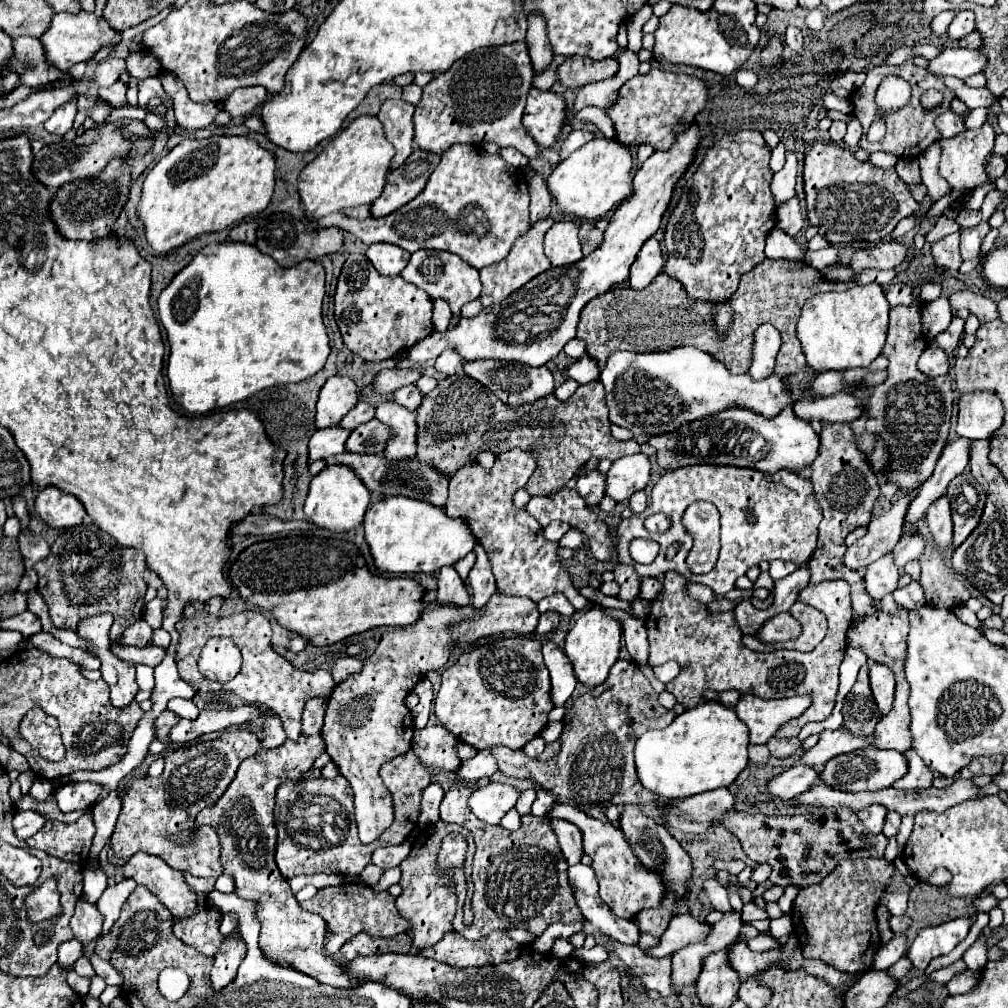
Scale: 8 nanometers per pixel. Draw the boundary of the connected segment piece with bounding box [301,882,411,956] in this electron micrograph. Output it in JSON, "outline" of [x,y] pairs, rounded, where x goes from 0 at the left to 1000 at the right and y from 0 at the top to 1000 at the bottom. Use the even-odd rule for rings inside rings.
{"outline":[[[342,875],[338,879],[328,879],[328,881],[318,881],[309,893],[299,895],[299,901],[313,905],[324,913],[324,946],[334,946],[336,940],[354,929],[356,925],[368,927],[368,929],[394,929],[408,925],[408,917],[396,907],[392,901],[392,891],[386,885],[370,885],[368,879],[362,875]]]}

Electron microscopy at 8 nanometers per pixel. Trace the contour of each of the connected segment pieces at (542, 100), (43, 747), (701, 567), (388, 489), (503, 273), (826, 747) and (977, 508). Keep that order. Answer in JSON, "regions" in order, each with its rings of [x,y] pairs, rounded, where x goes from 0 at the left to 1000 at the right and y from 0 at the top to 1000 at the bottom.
{"regions":[[[[527,87],[519,113],[519,123],[537,147],[545,147],[555,137],[561,119],[563,119],[563,103],[557,93]]],[[[33,702],[21,716],[21,730],[41,746],[43,752],[55,756],[64,750],[64,742],[55,712],[47,710],[41,702]]],[[[689,498],[680,508],[680,524],[689,536],[688,546],[682,552],[682,562],[689,569],[701,569],[707,565],[713,552],[713,508],[703,498]]],[[[340,448],[336,452],[332,452],[328,458],[332,460],[342,460],[348,466],[352,466],[352,470],[360,476],[360,480],[368,486],[368,488],[378,488],[382,492],[386,490],[398,490],[404,494],[412,494],[412,496],[422,496],[428,498],[432,502],[441,502],[443,496],[443,472],[439,472],[436,466],[432,466],[428,460],[418,458],[414,452],[410,454],[400,454],[400,456],[384,456],[382,452],[370,452],[370,450],[348,450],[348,448]]],[[[543,214],[543,216],[537,216],[533,220],[527,222],[527,226],[523,228],[523,232],[515,234],[507,246],[507,250],[503,252],[503,256],[499,256],[495,262],[487,262],[483,266],[477,266],[477,280],[479,280],[479,290],[475,294],[475,298],[479,303],[479,306],[487,305],[487,302],[495,302],[499,300],[507,290],[515,288],[519,282],[523,282],[525,278],[529,278],[531,274],[539,272],[541,268],[547,266],[547,260],[545,256],[539,252],[539,234],[543,232],[543,228],[551,222],[553,218]]],[[[836,718],[830,722],[830,724],[818,724],[814,726],[814,732],[813,736],[801,744],[797,748],[797,758],[801,760],[809,760],[809,762],[816,762],[820,754],[832,750],[832,748],[840,748],[844,744],[850,744],[850,742],[858,742],[860,738],[864,738],[866,734],[856,732],[856,730],[844,730]]],[[[955,468],[943,476],[939,492],[943,492],[945,506],[945,544],[951,544],[969,524],[979,492],[961,468]]]]}

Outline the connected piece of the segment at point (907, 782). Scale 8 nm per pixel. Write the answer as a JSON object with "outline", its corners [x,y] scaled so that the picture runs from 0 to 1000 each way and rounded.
{"outline":[[[904,740],[898,748],[900,756],[902,756],[902,766],[896,774],[890,774],[886,778],[886,782],[890,784],[900,784],[900,786],[912,786],[912,784],[918,784],[918,782],[924,782],[924,776],[926,776],[926,766],[924,762],[918,760],[918,756],[914,754],[914,750],[908,746],[908,742]]]}

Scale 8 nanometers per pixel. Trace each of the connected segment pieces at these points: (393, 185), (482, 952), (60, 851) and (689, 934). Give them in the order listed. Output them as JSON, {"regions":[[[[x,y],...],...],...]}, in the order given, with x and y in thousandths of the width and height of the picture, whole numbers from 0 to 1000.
{"regions":[[[[412,147],[412,151],[394,169],[386,171],[386,179],[380,192],[368,204],[368,214],[384,214],[406,198],[410,198],[412,194],[416,194],[436,159],[438,153]]],[[[497,923],[487,925],[485,929],[477,931],[477,935],[465,935],[455,925],[445,925],[432,938],[414,942],[414,946],[455,960],[485,958],[515,950],[515,937]]],[[[90,806],[80,810],[72,817],[49,813],[43,823],[26,833],[28,840],[47,845],[64,855],[82,857],[82,849],[88,851],[94,828],[94,817]]],[[[674,907],[666,911],[662,923],[654,931],[654,937],[638,944],[646,950],[658,950],[670,944],[670,940],[678,940],[678,937],[697,935],[703,925],[705,921],[701,921],[699,915],[691,915],[686,907]]]]}

